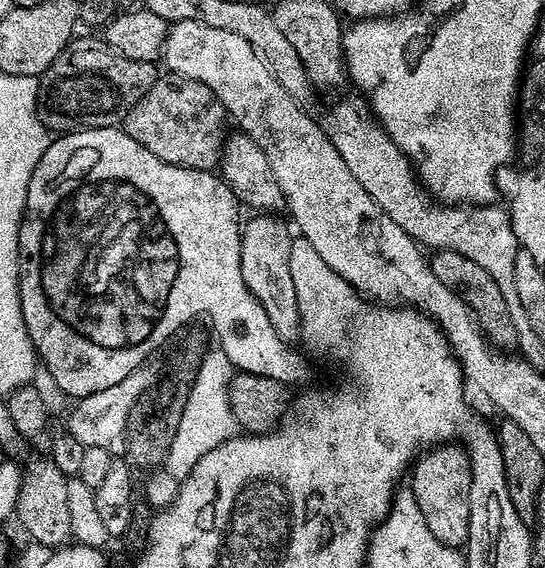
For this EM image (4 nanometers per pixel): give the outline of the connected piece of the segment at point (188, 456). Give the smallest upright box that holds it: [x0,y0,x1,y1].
[167,350,235,478]

